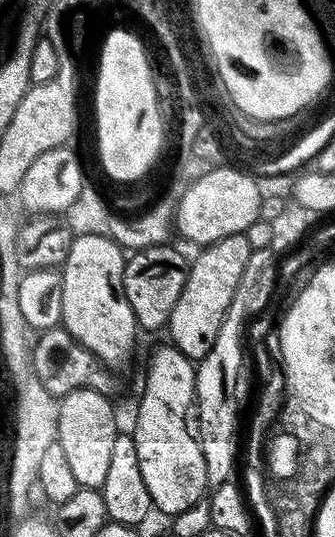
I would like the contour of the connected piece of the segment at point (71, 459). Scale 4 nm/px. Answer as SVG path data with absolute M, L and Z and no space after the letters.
M75 390L59 399L58 441L62 453L66 456L70 473L74 475L77 487L99 491L100 486L106 484L106 471L110 465L110 456L118 433L116 414L112 411L112 406L108 401L110 401L109 395L99 394L97 390Z

